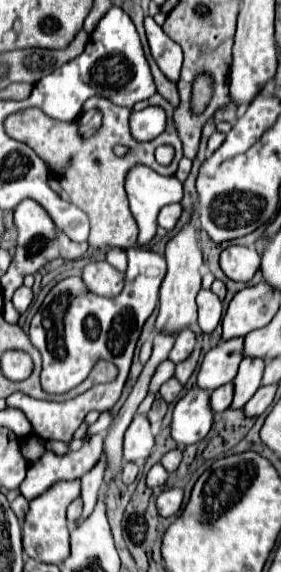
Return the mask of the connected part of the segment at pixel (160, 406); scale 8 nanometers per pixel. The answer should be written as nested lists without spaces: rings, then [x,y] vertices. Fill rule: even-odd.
[[[155,395],[155,401],[153,401],[153,407],[151,407],[151,411],[147,413],[147,419],[151,421],[151,423],[159,423],[163,417],[165,417],[165,413],[167,413],[167,403],[161,399],[161,395]]]

